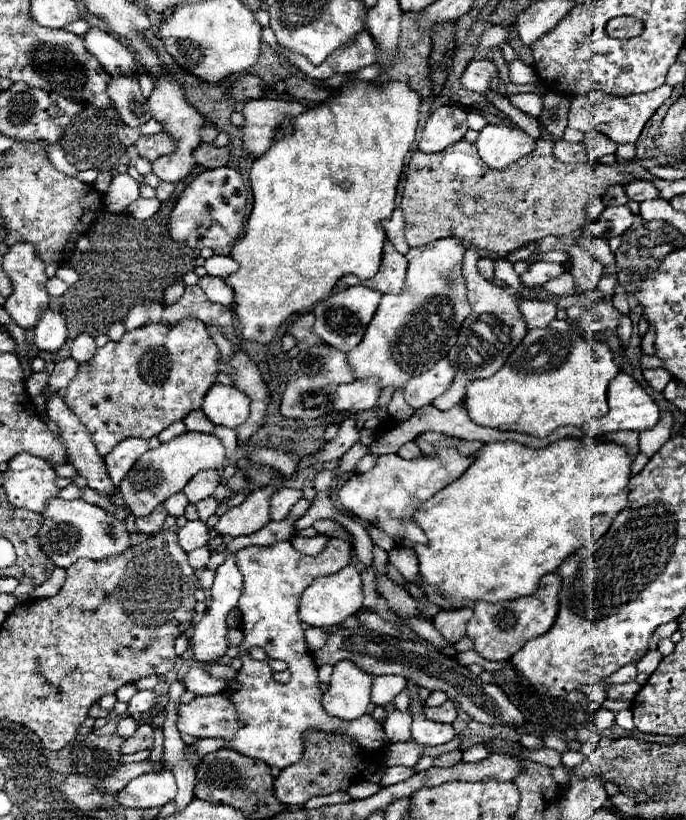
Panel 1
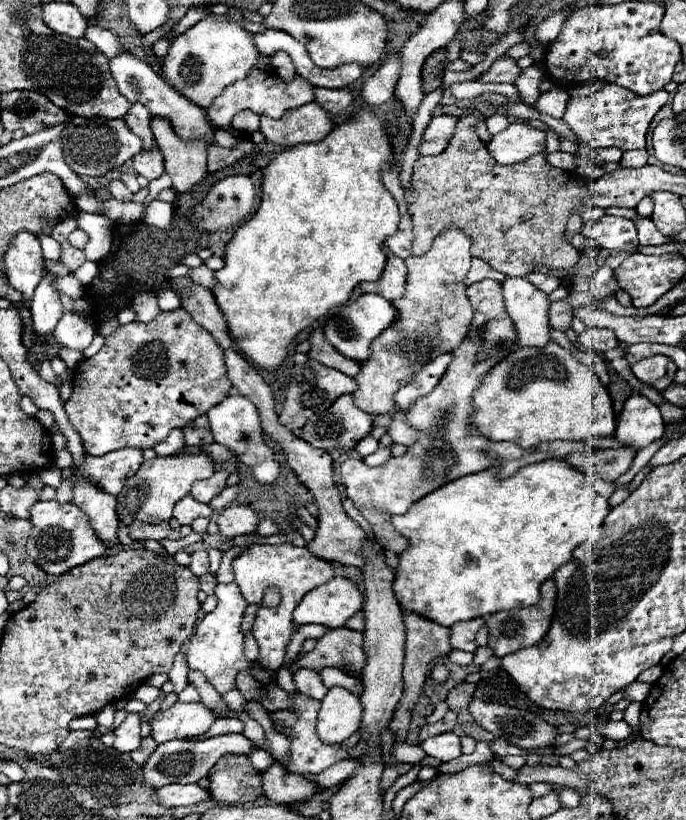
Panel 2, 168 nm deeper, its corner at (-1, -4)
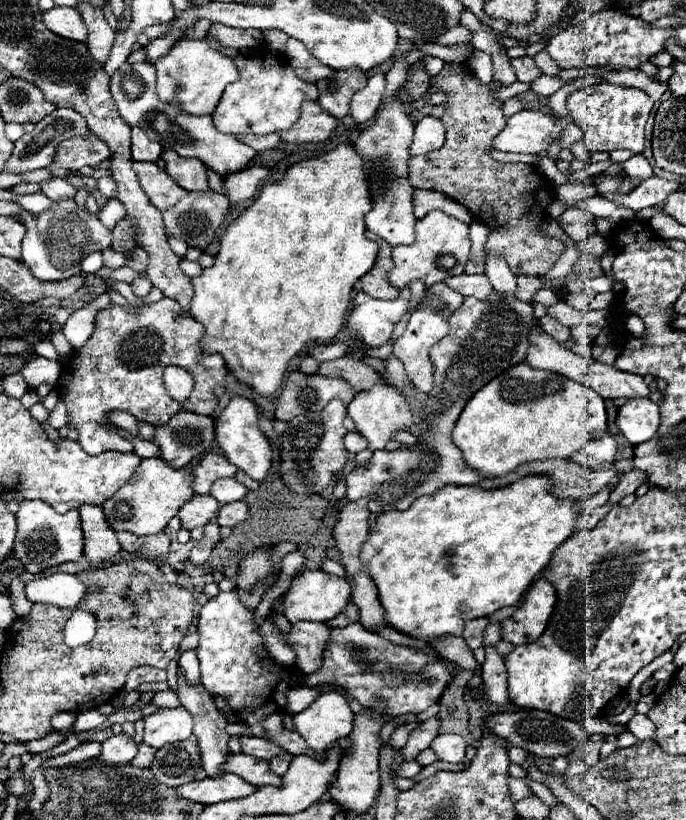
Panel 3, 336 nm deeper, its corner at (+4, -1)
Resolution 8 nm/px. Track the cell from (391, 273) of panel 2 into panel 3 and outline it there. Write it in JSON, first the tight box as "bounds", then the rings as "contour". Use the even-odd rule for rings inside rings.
{"bounds":[361,236,399,300],"contour":[[[373,236],[375,242],[379,242],[379,256],[375,266],[361,278],[361,290],[373,298],[381,298],[381,300],[393,300],[399,296],[399,290],[391,286],[389,282],[389,272],[393,270],[393,258],[391,258],[391,246]]]}

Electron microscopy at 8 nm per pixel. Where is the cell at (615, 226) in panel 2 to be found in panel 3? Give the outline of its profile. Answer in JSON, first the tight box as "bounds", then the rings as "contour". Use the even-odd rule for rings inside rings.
{"bounds":[559,208,597,242],"contour":[[[567,208],[559,220],[561,228],[565,230],[565,234],[569,234],[569,238],[573,242],[583,242],[593,232],[597,232],[595,222],[597,222],[597,218],[581,208]]]}

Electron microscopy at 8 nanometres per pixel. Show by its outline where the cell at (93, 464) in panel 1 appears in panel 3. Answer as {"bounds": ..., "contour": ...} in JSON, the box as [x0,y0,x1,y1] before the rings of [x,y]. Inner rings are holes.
{"bounds":[79,504,121,566],"contour":[[[85,504],[79,508],[81,524],[83,524],[83,536],[85,536],[85,556],[91,562],[91,566],[105,564],[115,558],[115,554],[121,550],[113,528],[109,526],[103,508]]]}

